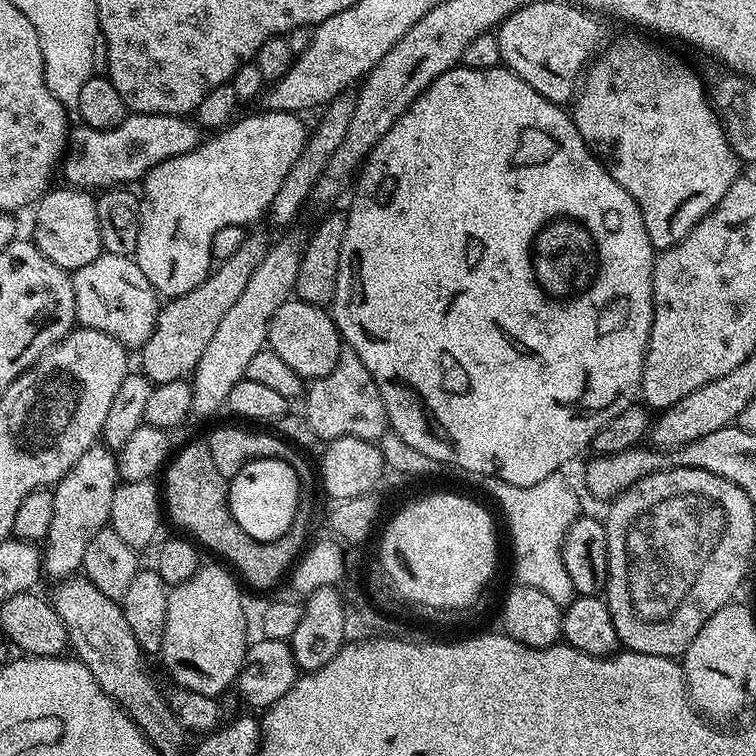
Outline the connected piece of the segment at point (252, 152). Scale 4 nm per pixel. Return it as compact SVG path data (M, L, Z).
M263 111L256 112L253 116L242 117L243 115L241 115L239 118L233 119L227 126L219 129L215 134L209 135L212 136L209 140L207 137L203 142L197 144L194 150L190 150L186 154L178 154L158 166L154 166L148 171L147 176L144 177L142 181L144 192L142 191L142 203L140 205L142 226L138 230L138 246L136 247L134 259L142 270L142 274L146 274L146 278L152 283L153 288L156 289L161 297L181 296L198 287L209 276L214 267L212 259L214 234L218 234L218 230L222 230L222 226L252 226L248 224L254 223L263 212L265 215L271 209L274 202L274 194L278 194L278 186L282 186L282 181L285 180L286 174L290 174L290 166L294 166L294 162L298 162L298 154L302 154L304 144L308 141L310 135L309 125L304 125L300 121L303 119L294 112Z

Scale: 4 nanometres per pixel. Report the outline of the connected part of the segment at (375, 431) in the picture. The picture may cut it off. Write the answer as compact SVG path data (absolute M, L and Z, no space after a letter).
M341 347L338 362L334 370L330 370L330 374L319 376L307 385L303 400L304 416L308 419L309 426L312 427L313 434L321 436L324 442L331 442L343 436L376 442L381 439L379 436L384 431L389 431L382 394L370 370L366 370L362 358L358 358L358 354L354 354L350 347Z

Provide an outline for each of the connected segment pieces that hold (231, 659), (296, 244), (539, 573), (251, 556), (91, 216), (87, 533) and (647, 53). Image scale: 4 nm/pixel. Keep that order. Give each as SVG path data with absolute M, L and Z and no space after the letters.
M205 563L194 575L186 578L186 582L171 585L166 602L166 630L159 655L164 656L164 668L172 675L171 683L175 687L185 688L194 694L220 698L240 677L250 635L248 636L248 620L244 617L244 600L240 597L241 585L227 567L216 564Z
M284 236L269 247L266 258L262 258L258 270L250 274L250 282L246 282L246 290L242 290L242 298L230 306L226 318L218 322L218 330L214 330L214 338L210 338L210 346L198 358L198 366L191 377L192 411L196 416L208 416L225 407L228 395L240 380L246 377L246 366L250 366L250 358L258 354L268 343L270 318L274 318L274 310L282 306L293 295L298 278L300 258L304 255L305 241L296 236Z
M564 474L547 476L534 486L514 486L501 480L493 481L492 496L500 503L508 519L508 532L512 535L512 556L516 559L516 576L525 588L542 590L555 604L567 606L576 599L576 591L562 566L562 542L566 530L581 515L580 500L568 485Z
M203 439L186 445L178 454L176 452L167 461L163 476L162 500L166 505L167 519L169 516L178 527L185 528L189 532L185 533L197 545L205 544L210 551L217 552L221 561L229 560L224 562L235 569L245 585L248 583L252 588L274 587L283 576L285 579L291 573L298 557L309 543L308 527L312 524L312 511L316 508L314 493L303 493L301 506L296 512L296 523L290 526L287 536L279 536L276 540L250 538L250 534L246 534L246 530L242 530L242 526L238 526L238 522L234 522L230 514L228 480L222 474L218 474L218 466L214 466L210 446Z
M75 186L53 187L35 205L36 225L30 233L36 248L65 270L75 270L94 262L102 255L102 238L98 234L96 196L91 191Z
M97 442L51 489L54 498L54 518L50 530L42 541L42 572L52 582L69 579L83 569L86 546L90 538L108 524L110 502L114 502L114 490L118 483L117 453Z
M624 36L621 40L614 41L608 49L606 48L589 63L583 73L582 87L574 100L576 109L571 109L570 115L572 121L576 123L578 134L582 134L584 141L599 157L608 172L616 172L614 182L618 182L618 186L622 186L622 190L626 190L626 194L630 194L630 198L634 198L634 202L640 208L642 222L646 226L646 234L650 238L653 249L672 248L678 242L682 242L682 238L686 238L686 234L690 234L690 230L694 230L694 226L698 226L698 222L702 222L702 218L706 218L706 214L710 214L714 210L714 206L718 206L718 202L722 202L726 190L730 190L732 183L741 175L742 162L734 154L732 147L728 145L728 136L724 133L724 123L721 122L713 101L706 91L706 84L696 77L694 69L687 68L674 53L667 52L666 49L659 48L658 45L651 44L650 41L643 40L640 36Z

